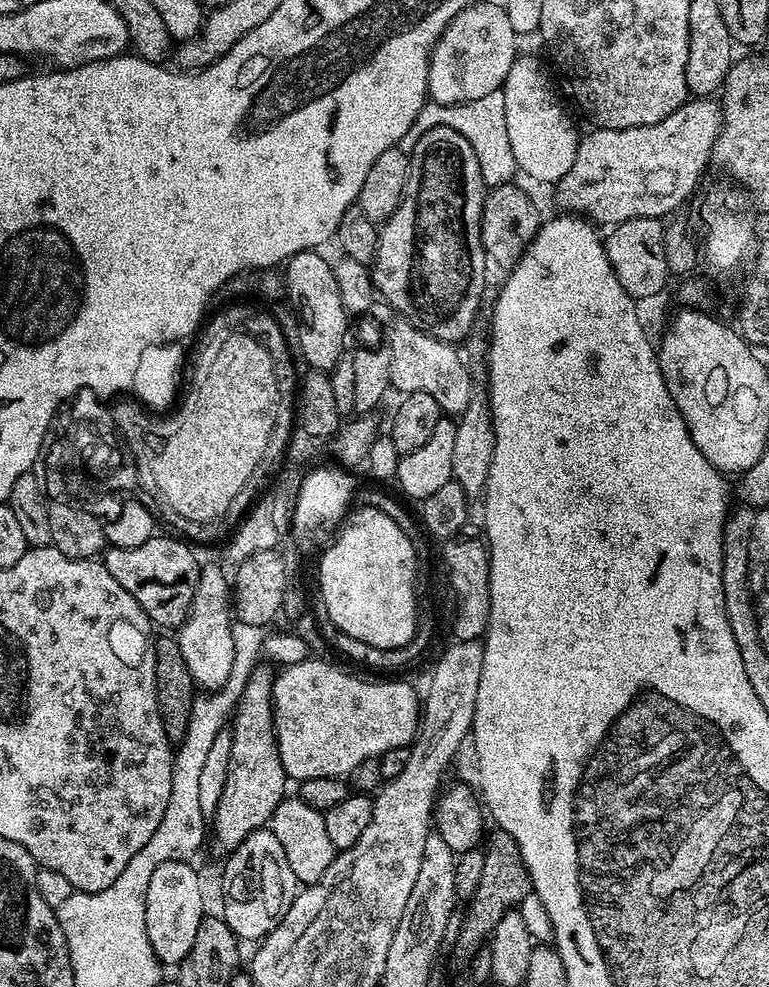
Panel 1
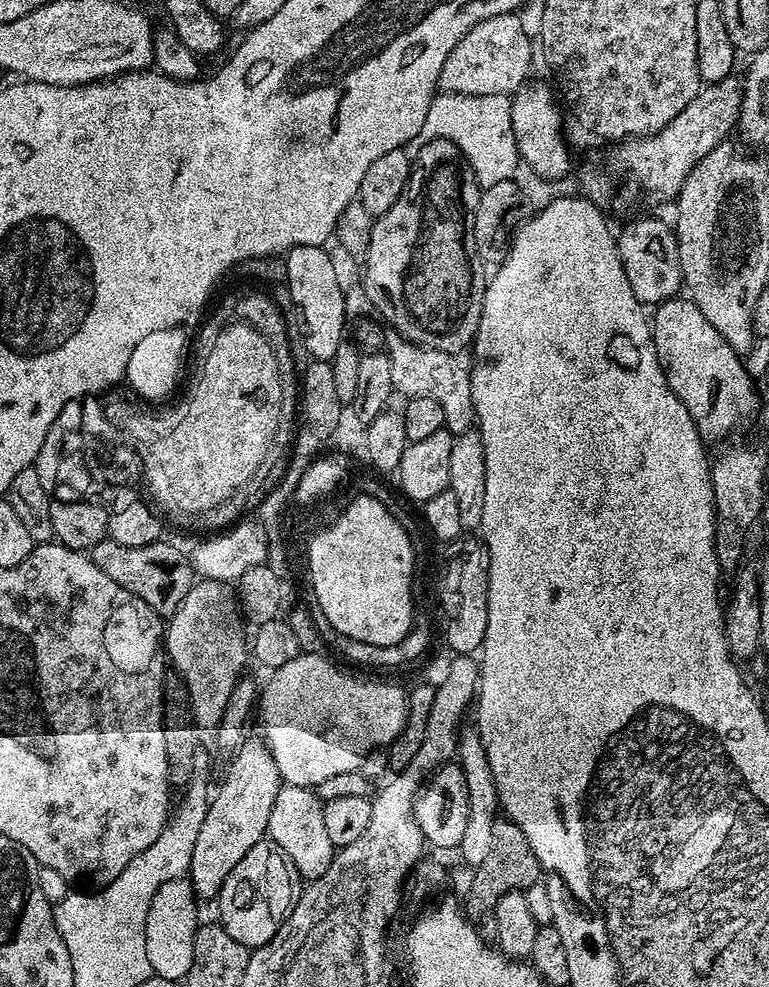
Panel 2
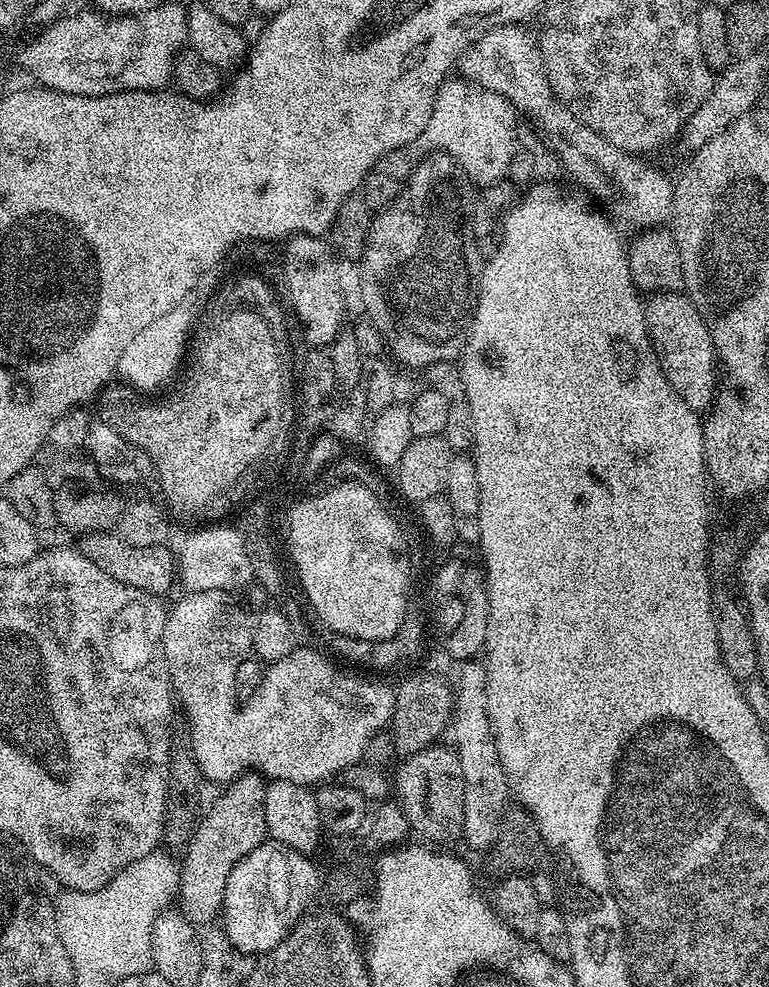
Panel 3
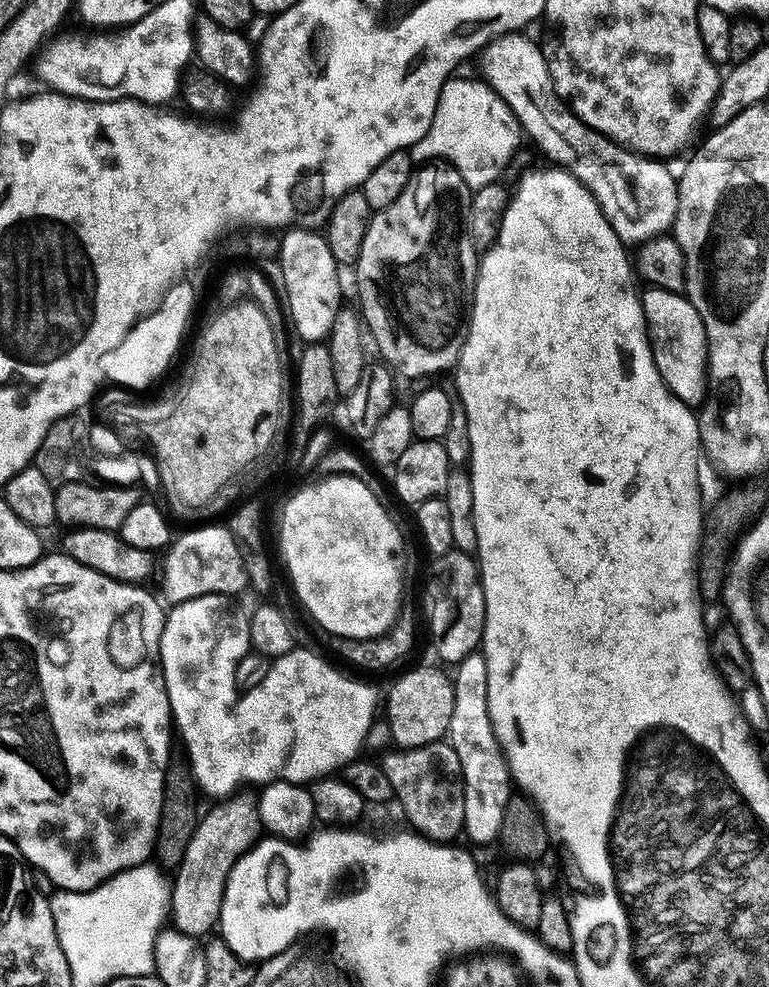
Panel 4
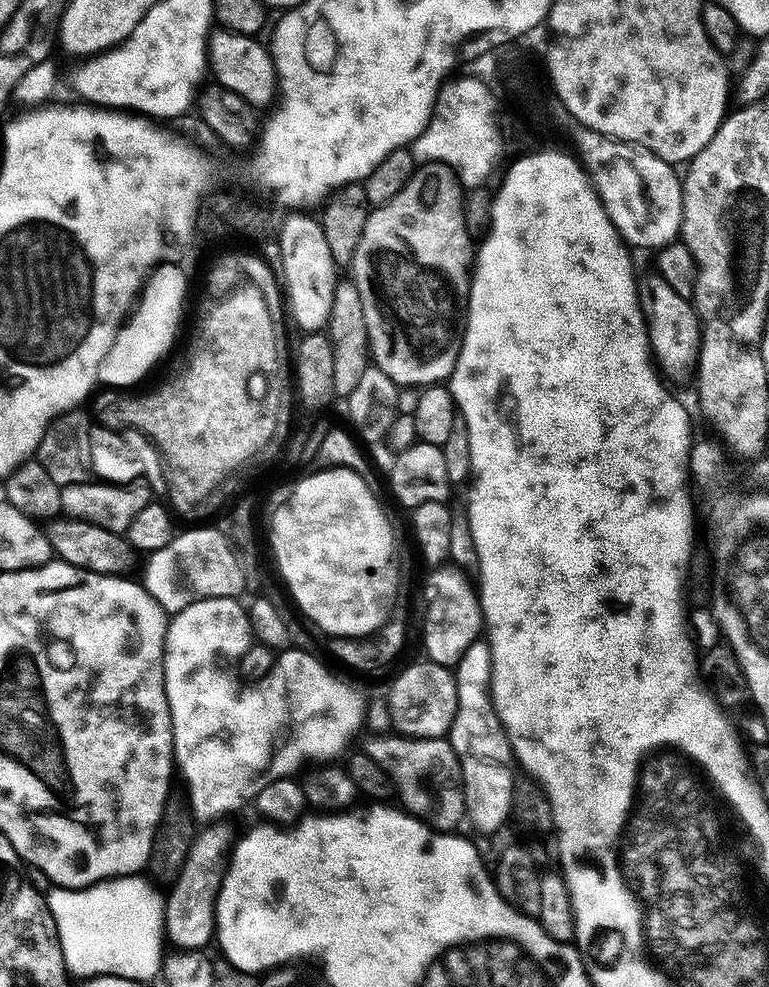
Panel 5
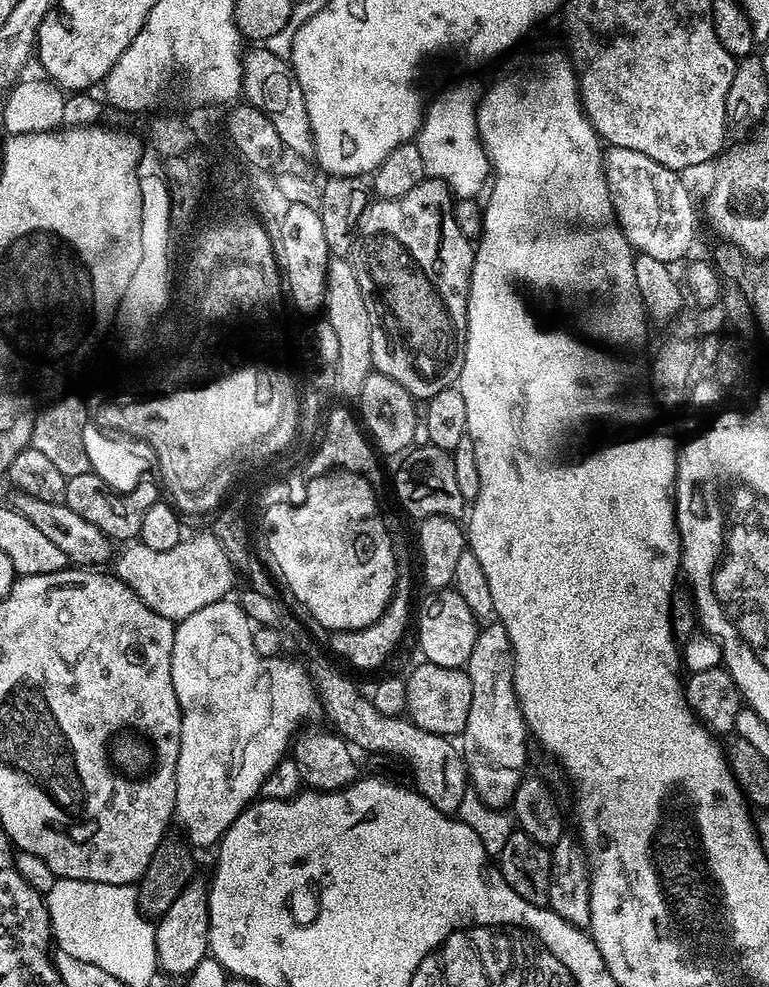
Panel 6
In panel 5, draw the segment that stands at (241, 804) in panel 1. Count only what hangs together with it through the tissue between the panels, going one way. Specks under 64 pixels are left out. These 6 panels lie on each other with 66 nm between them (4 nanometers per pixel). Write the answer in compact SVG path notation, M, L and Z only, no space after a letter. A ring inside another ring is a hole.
M218 822L209 825L206 832L201 831L197 835L196 841L190 846L190 854L186 858L186 862L182 866L182 870L178 874L178 878L171 885L170 891L167 893L164 901L164 935L167 943L172 944L176 950L204 950L207 944L210 945L214 940L216 931L216 899L220 893L220 887L224 881L224 873L230 863L229 852L234 844L234 835L227 828L227 823Z

